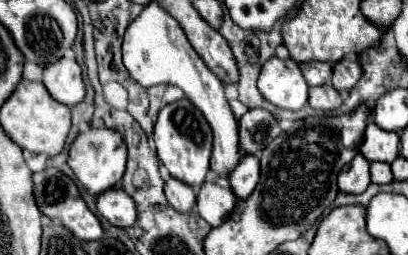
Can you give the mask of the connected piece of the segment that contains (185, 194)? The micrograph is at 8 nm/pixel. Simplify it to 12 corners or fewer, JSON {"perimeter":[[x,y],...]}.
{"perimeter":[[170,178],[164,194],[178,212],[194,208],[196,192]]}

